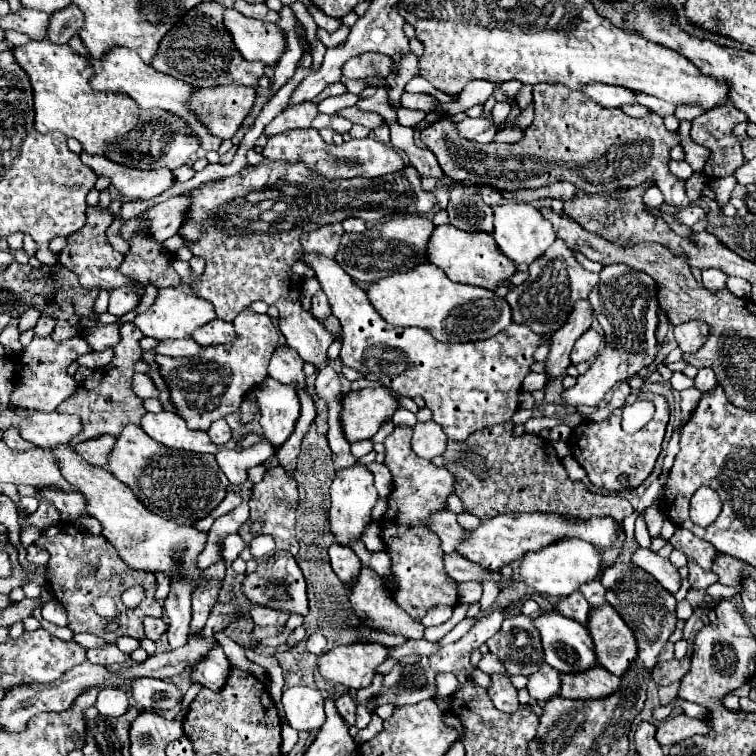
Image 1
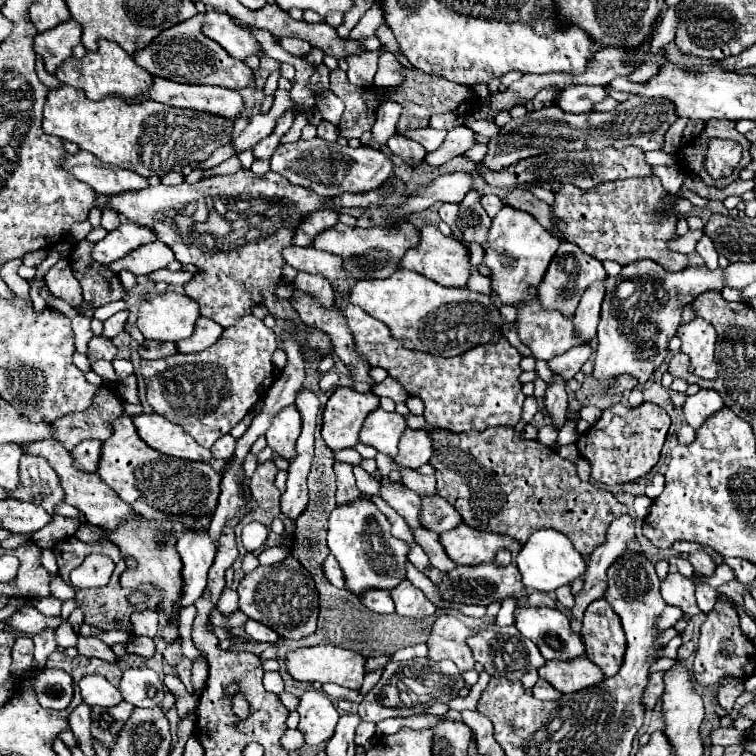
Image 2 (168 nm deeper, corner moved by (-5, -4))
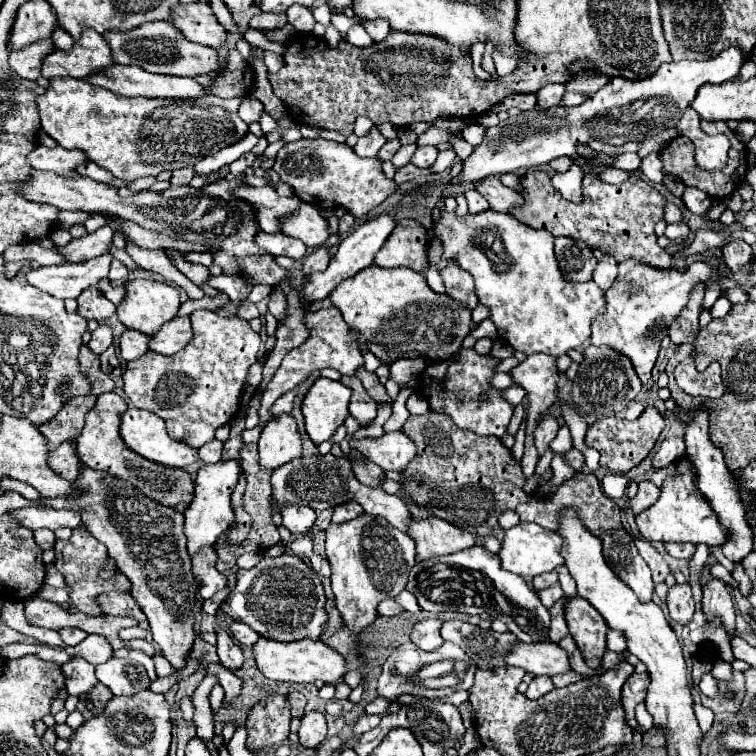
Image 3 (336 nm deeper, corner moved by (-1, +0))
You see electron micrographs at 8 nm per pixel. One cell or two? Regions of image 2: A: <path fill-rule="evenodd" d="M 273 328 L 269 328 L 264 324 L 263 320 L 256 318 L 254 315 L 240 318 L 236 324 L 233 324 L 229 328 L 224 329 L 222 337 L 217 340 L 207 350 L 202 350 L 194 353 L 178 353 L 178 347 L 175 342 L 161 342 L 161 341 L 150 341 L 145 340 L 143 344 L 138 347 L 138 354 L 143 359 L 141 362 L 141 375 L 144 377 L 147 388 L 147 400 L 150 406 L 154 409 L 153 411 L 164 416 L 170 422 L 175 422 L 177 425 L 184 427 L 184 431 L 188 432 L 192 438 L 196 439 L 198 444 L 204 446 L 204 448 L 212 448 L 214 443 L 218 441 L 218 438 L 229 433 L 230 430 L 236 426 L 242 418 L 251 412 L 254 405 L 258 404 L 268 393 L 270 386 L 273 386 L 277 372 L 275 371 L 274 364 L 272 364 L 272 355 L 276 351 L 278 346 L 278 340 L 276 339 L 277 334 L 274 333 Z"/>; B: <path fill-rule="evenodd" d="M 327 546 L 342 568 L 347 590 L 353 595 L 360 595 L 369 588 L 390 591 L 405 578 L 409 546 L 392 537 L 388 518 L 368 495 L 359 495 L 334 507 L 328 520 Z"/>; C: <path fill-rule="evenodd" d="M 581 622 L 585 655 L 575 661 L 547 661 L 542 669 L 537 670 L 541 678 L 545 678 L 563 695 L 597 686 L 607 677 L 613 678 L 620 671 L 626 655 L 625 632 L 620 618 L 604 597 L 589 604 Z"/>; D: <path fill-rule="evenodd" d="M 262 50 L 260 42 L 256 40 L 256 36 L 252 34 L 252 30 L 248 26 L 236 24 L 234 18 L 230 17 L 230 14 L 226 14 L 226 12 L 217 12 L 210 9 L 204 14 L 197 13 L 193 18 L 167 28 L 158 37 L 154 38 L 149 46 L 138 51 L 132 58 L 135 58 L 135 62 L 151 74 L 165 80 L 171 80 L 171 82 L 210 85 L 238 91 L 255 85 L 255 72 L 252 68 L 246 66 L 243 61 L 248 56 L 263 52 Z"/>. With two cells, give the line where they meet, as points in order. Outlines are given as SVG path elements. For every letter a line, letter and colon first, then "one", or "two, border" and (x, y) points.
A: two, border (177, 353), (158, 359), (143, 359)
B: one
C: two, border (584, 656), (596, 666), (606, 677)
D: two, border (205, 12), (202, 30), (209, 37), (217, 41), (233, 57), (243, 60)

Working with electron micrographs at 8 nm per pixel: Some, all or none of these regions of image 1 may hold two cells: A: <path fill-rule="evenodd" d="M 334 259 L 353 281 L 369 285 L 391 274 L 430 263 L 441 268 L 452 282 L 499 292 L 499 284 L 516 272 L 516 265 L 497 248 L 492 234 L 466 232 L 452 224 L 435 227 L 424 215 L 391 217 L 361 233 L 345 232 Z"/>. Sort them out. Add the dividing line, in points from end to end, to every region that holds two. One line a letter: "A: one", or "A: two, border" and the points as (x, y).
A: two, border (436, 227), (429, 235), (425, 251), (427, 262)

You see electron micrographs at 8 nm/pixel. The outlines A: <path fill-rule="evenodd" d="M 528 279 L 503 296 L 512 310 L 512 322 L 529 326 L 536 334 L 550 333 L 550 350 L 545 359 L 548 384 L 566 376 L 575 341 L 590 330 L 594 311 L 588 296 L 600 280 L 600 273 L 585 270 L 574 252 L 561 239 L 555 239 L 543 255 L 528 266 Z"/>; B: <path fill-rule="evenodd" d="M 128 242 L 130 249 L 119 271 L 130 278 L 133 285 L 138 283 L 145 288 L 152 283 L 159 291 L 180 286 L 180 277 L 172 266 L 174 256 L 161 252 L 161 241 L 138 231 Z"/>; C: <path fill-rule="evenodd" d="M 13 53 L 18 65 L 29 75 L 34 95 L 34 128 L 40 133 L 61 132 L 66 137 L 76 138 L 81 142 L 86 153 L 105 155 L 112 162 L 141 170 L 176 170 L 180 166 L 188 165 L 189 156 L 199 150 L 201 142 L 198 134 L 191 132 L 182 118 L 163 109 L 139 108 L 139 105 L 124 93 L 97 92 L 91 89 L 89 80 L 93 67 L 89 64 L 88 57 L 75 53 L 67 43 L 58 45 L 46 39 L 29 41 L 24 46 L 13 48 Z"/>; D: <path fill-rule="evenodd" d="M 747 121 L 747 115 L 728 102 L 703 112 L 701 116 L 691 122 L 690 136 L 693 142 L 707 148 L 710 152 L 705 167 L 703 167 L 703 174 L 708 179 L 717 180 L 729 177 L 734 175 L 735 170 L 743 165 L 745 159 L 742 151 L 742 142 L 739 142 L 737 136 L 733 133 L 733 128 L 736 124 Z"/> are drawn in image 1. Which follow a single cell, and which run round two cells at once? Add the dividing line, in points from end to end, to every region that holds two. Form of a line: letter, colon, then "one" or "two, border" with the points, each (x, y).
A: two, border (587, 298), (580, 298), (572, 306), (571, 312), (564, 323), (552, 335)
B: one
C: one
D: one

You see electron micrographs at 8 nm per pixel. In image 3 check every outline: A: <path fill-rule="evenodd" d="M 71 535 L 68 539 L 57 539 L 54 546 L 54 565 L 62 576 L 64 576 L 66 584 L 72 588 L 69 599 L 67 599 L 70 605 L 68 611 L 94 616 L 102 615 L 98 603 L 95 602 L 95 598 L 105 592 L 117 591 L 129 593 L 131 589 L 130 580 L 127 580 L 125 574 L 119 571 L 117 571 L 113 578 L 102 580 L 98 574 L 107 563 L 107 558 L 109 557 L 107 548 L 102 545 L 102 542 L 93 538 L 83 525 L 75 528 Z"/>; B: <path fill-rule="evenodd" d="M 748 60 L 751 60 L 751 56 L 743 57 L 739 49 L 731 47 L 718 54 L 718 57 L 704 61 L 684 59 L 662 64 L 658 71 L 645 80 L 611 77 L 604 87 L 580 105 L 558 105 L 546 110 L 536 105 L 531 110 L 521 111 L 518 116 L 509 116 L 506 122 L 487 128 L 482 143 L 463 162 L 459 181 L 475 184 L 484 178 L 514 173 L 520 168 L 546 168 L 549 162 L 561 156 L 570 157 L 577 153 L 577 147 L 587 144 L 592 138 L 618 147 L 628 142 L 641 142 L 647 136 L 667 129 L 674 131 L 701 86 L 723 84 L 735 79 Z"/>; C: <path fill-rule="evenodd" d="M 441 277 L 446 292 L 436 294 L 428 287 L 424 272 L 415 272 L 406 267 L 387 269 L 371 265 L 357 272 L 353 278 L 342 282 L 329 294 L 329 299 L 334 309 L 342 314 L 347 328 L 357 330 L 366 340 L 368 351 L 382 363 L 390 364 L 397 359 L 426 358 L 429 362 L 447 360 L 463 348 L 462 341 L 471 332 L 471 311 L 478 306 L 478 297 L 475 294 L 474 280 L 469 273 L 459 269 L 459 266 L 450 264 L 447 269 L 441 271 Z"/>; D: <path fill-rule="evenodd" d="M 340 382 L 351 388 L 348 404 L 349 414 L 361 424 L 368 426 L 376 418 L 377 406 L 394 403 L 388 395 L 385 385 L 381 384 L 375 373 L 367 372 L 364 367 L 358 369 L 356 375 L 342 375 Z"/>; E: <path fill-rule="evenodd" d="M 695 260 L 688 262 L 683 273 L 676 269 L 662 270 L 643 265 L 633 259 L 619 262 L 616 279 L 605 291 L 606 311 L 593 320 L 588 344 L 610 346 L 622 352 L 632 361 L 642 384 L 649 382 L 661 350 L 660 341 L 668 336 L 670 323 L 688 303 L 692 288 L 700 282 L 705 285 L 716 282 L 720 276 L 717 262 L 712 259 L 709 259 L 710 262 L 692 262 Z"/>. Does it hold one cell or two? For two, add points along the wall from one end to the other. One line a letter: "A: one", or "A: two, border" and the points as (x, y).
A: one
B: one
C: two, border (445, 294), (458, 303), (471, 310)
D: two, border (355, 376), (363, 385), (367, 395), (377, 405)
E: one

